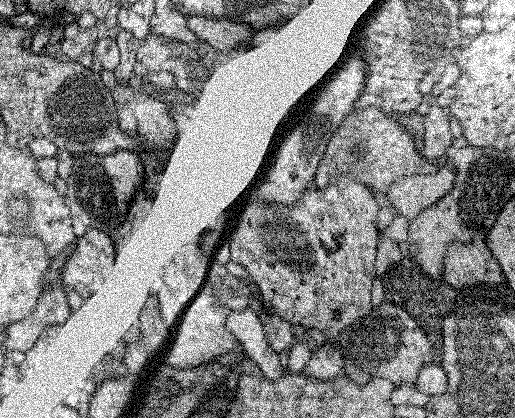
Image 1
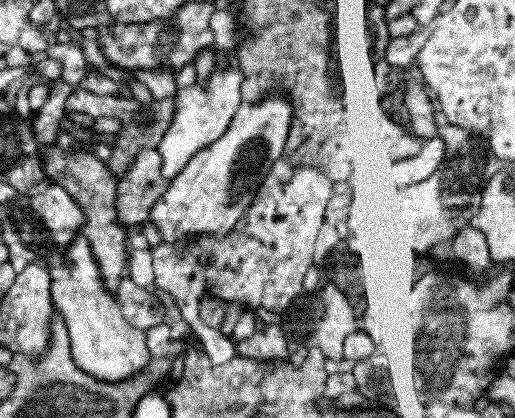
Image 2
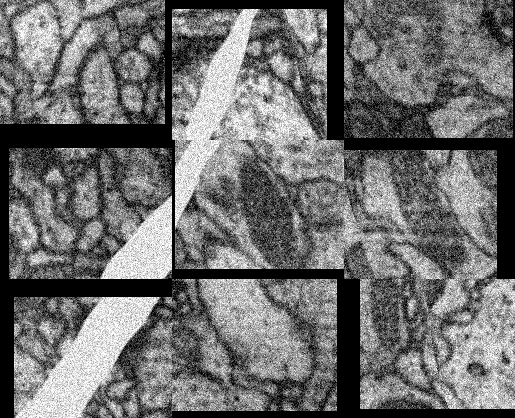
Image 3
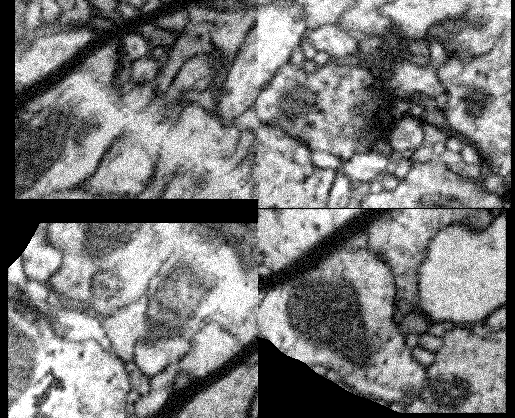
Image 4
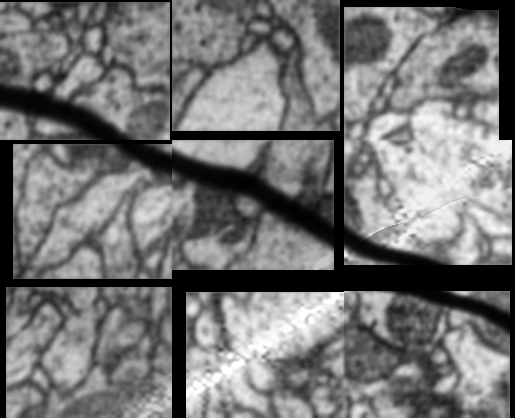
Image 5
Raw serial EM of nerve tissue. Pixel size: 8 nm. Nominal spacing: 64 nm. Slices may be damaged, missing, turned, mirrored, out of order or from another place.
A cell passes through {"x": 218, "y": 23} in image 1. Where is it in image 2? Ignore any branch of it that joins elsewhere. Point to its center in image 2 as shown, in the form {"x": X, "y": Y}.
{"x": 162, "y": 86}

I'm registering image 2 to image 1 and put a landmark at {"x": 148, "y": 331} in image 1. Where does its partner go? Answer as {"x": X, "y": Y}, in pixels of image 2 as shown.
{"x": 42, "y": 334}

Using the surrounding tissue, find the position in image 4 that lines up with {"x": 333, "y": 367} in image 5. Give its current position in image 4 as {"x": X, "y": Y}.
{"x": 59, "y": 6}

